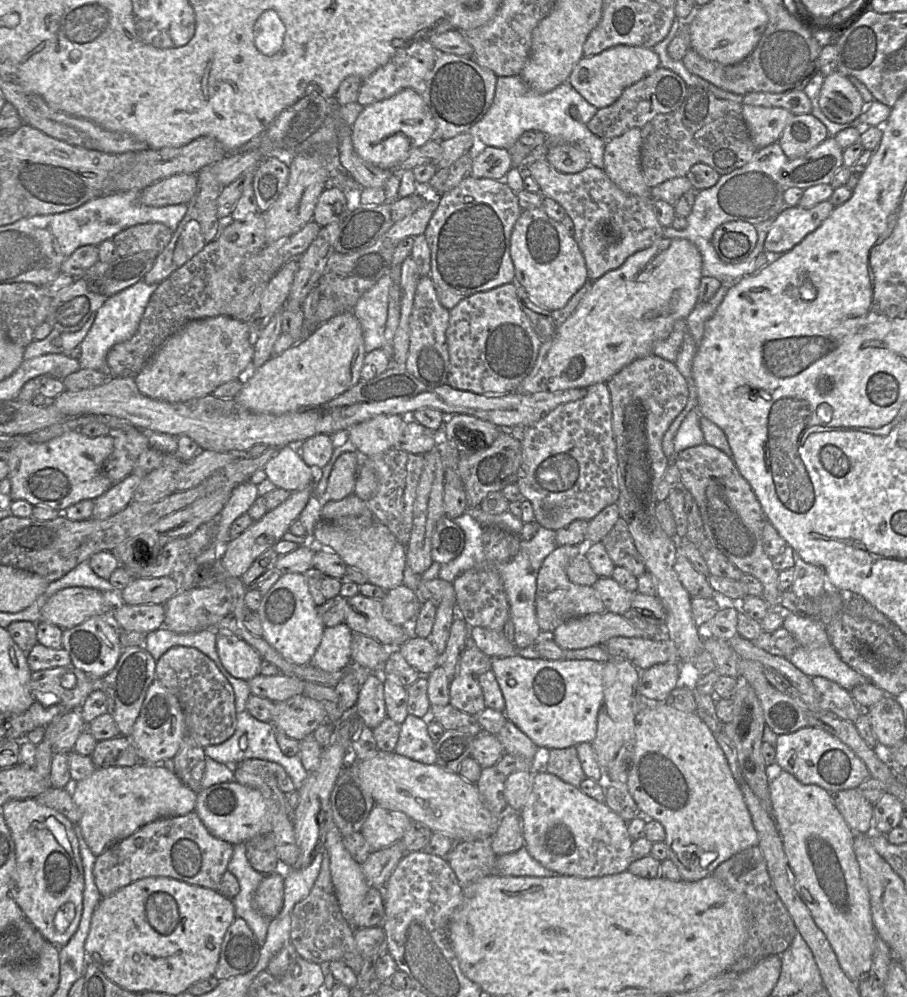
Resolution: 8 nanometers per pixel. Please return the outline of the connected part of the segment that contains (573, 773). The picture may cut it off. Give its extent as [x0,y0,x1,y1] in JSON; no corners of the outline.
[545,747,586,787]

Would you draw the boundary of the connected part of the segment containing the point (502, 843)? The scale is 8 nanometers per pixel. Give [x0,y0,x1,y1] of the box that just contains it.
[491,811,525,856]

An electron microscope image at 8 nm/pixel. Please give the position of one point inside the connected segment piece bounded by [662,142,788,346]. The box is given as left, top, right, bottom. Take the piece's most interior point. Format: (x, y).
(753, 193)

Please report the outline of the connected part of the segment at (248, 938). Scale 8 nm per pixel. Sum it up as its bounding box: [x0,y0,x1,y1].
[214,917,260,980]

